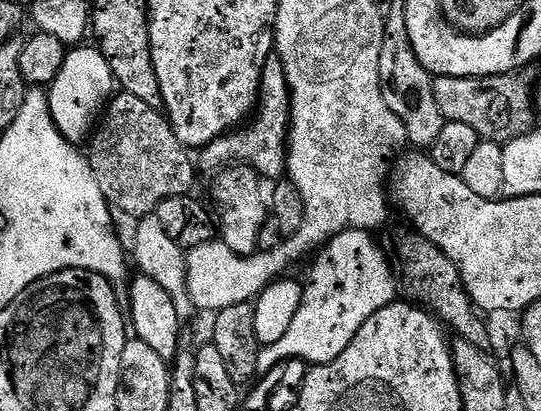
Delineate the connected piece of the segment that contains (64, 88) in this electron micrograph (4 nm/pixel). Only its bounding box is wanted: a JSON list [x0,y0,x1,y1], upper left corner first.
[47,47,114,143]

